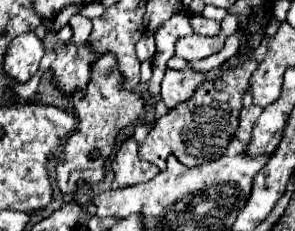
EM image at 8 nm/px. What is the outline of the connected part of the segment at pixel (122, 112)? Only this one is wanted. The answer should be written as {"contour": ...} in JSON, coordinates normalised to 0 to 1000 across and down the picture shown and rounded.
{"contour":[[[346,238],[312,281],[312,333],[292,377],[292,403],[251,403],[251,489],[258,489],[258,567],[210,628],[210,662],[190,680],[190,792],[210,835],[251,835],[264,784],[332,792],[353,775],[353,706],[386,645],[386,619],[414,558],[434,541],[475,532],[495,498],[481,420],[454,394],[407,377],[414,333],[393,307],[393,247]]]}

